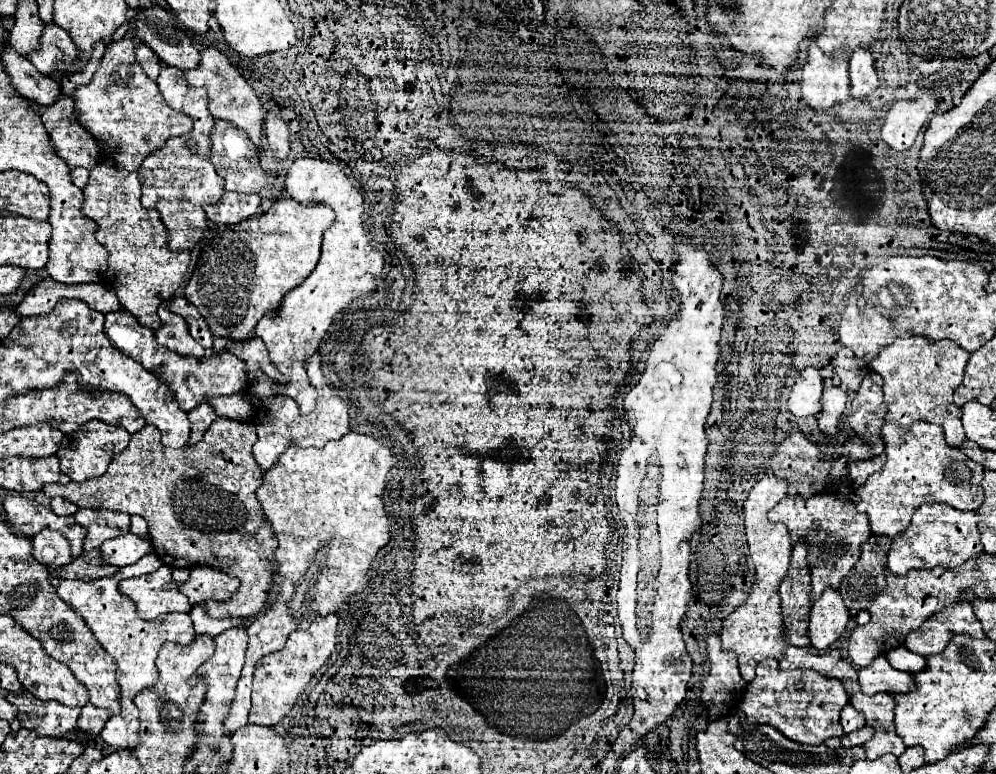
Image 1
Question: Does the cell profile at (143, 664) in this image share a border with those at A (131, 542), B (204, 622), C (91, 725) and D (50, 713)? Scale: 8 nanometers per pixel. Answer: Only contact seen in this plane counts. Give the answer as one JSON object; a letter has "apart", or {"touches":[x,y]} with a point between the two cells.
{"A":{"touches":[135,562]},"B":{"touches":[192,623]},"C":{"touches":[104,724]},"D":"apart"}

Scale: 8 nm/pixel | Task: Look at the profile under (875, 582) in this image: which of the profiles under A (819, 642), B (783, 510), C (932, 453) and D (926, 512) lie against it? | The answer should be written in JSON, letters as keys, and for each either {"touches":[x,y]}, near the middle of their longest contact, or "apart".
{"A":{"touches":[843,600]},"B":{"touches":[856,563]},"C":{"touches":[883,536]},"D":{"touches":[888,555]}}

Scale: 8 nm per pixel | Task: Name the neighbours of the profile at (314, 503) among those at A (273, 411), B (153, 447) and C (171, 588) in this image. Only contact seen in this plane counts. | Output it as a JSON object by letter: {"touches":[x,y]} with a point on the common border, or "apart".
{"A":{"touches":[336,439]},"B":{"touches":[266,518]},"C":"apart"}

